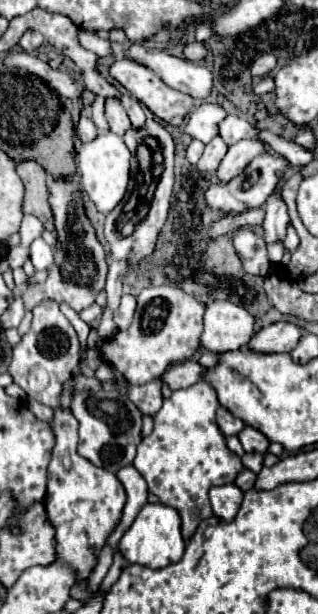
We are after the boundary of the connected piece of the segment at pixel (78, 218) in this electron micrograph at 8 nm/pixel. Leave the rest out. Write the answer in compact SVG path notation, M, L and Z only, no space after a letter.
M50 179L48 191L50 191L50 207L52 207L56 231L58 231L58 251L54 255L54 261L58 261L58 267L50 269L46 281L26 287L26 291L22 293L24 305L26 309L32 309L42 299L54 299L56 303L66 301L76 313L80 313L82 309L90 307L96 295L104 289L104 281L108 273L106 253L96 239L96 231L92 223L88 221L84 213L84 203L78 193L78 185L62 181L62 179L60 181Z

